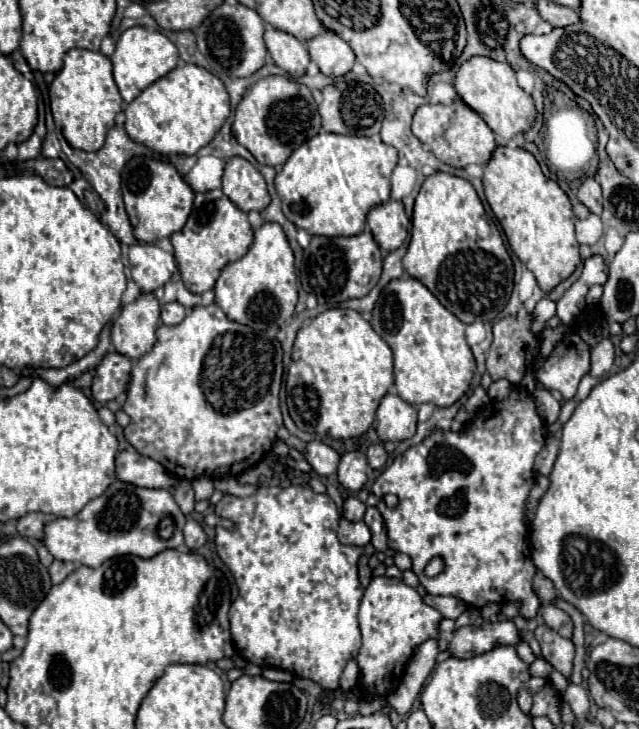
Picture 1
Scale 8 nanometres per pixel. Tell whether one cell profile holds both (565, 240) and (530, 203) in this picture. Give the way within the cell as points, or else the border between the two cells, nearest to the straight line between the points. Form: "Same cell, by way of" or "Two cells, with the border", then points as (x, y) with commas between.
Same cell, by way of (544, 223)

